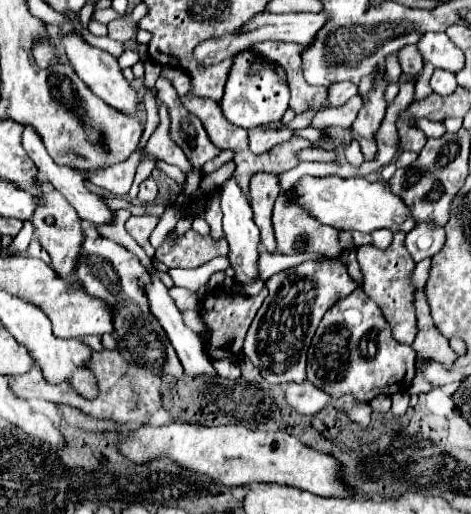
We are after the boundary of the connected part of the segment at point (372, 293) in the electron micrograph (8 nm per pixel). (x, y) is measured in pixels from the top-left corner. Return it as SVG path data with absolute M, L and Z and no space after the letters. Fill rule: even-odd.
M398 230L396 234L392 234L392 244L386 250L376 248L374 244L366 244L366 246L358 246L356 256L358 256L360 272L364 276L362 290L380 306L382 314L386 316L386 320L392 326L394 338L402 344L412 344L412 338L416 336L416 314L414 314L414 306L412 306L414 288L408 282L408 276L414 268L414 260L404 246L404 238L406 238L406 234L402 230Z

